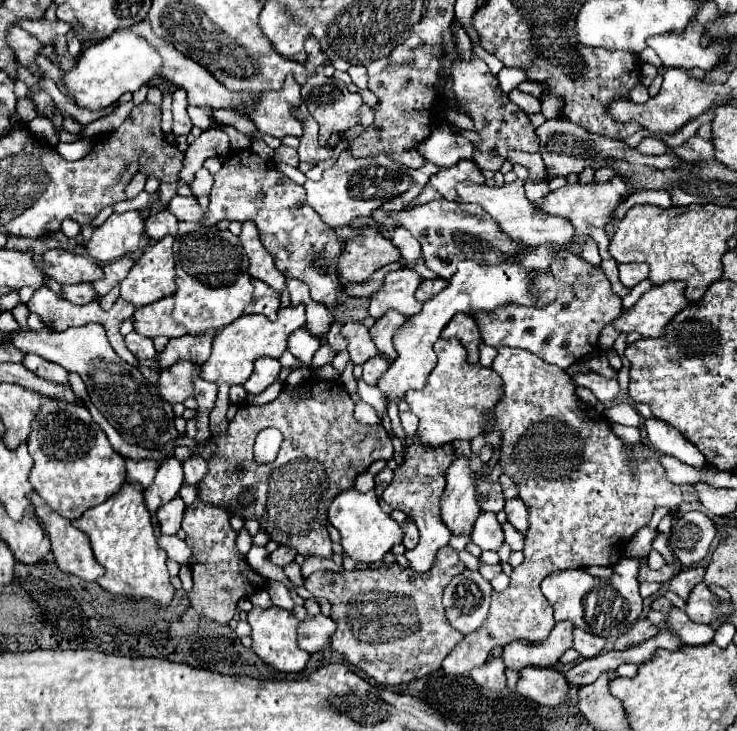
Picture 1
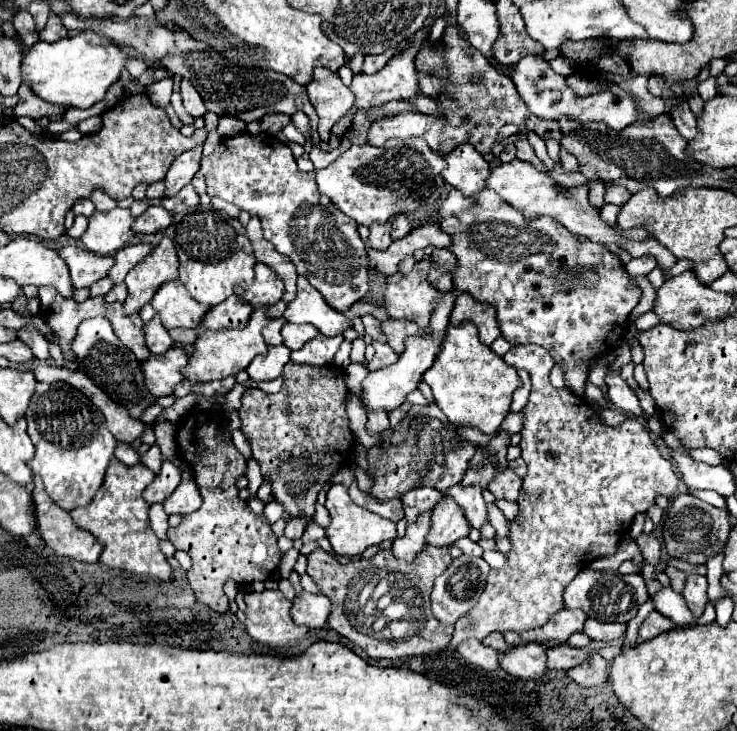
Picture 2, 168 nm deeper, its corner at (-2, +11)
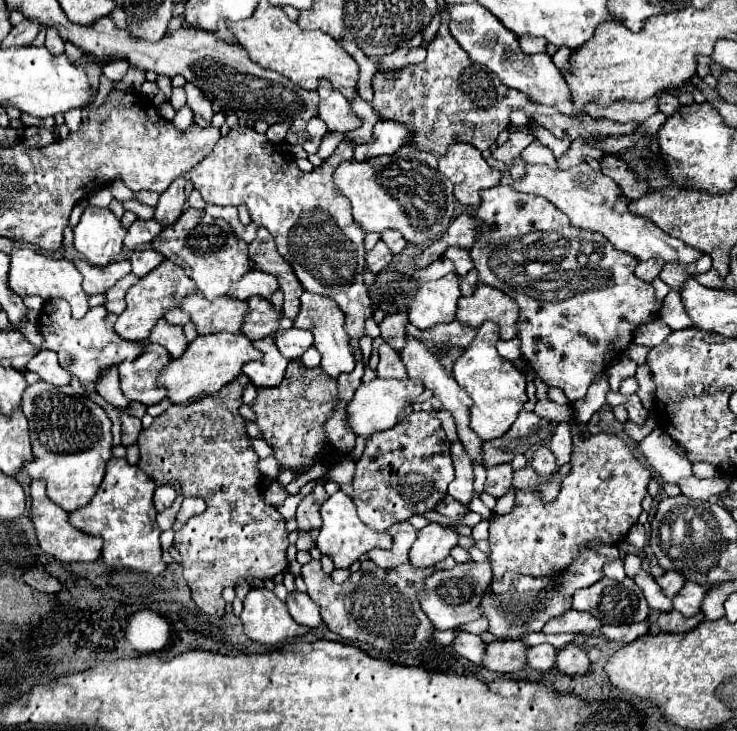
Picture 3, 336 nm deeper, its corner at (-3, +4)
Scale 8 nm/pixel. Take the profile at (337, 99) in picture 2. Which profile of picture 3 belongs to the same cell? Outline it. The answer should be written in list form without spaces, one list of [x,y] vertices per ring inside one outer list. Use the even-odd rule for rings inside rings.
[[[321,79],[317,89],[321,101],[319,101],[319,119],[327,125],[327,133],[339,131],[349,133],[361,125],[361,121],[351,113],[347,99],[341,91],[333,89],[329,81]]]

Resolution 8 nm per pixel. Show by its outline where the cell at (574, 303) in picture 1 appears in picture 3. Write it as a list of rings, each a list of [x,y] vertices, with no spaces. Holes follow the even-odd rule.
[[[497,185],[497,187],[491,187],[491,189],[485,189],[481,191],[481,205],[477,205],[475,209],[471,209],[471,215],[477,217],[477,221],[481,221],[483,225],[479,227],[479,237],[477,237],[477,243],[469,249],[469,255],[473,259],[473,265],[479,273],[477,281],[479,283],[485,283],[485,285],[491,285],[495,289],[501,289],[505,291],[505,295],[513,297],[513,301],[519,305],[519,319],[517,319],[517,337],[521,341],[521,355],[523,359],[527,359],[533,369],[537,371],[537,375],[549,385],[549,387],[559,387],[565,391],[567,399],[571,403],[575,401],[581,401],[585,399],[587,395],[587,389],[589,385],[593,383],[593,379],[603,373],[615,359],[621,357],[629,343],[633,341],[633,331],[647,323],[653,315],[659,315],[659,309],[661,309],[661,303],[655,301],[655,295],[653,295],[653,287],[651,283],[647,281],[641,281],[635,277],[635,257],[629,255],[629,253],[623,253],[619,249],[615,249],[603,235],[599,233],[589,233],[589,231],[581,231],[581,229],[575,229],[571,227],[569,219],[565,213],[561,213],[557,207],[553,207],[547,199],[543,197],[537,197],[537,195],[527,195],[527,193],[517,193],[513,191],[509,185]]]

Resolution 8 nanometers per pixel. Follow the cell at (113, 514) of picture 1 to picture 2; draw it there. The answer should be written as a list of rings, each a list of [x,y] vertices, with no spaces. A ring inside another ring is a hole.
[[[112,458],[110,466],[106,468],[104,486],[100,486],[100,492],[96,492],[94,500],[88,506],[72,510],[70,516],[74,524],[78,524],[82,530],[88,530],[102,542],[104,550],[100,554],[100,562],[104,566],[126,570],[132,574],[150,574],[168,582],[172,576],[172,568],[166,562],[166,556],[160,552],[160,546],[158,546],[160,540],[150,528],[150,522],[148,522],[150,504],[142,498],[144,488],[154,478],[156,474],[144,464],[126,466],[120,460]]]

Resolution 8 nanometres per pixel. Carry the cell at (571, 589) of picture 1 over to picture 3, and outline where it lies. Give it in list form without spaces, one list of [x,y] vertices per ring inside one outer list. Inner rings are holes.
[[[603,577],[601,581],[597,581],[595,585],[591,585],[587,589],[577,589],[575,595],[573,595],[573,609],[587,611],[587,613],[591,613],[595,619],[599,619],[605,625],[641,623],[649,615],[649,607],[647,607],[647,601],[645,601],[641,589],[629,577],[623,583],[617,583],[617,581],[609,579],[609,577]]]

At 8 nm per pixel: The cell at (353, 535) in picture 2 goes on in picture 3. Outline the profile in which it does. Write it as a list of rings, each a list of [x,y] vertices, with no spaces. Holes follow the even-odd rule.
[[[337,491],[335,495],[331,495],[323,505],[321,505],[321,519],[323,519],[323,527],[319,531],[317,537],[317,549],[323,555],[329,555],[335,563],[335,567],[351,567],[351,563],[355,563],[363,553],[381,547],[381,549],[389,549],[393,545],[391,535],[387,531],[373,531],[371,527],[367,527],[355,513],[355,505],[353,499],[347,497],[343,491]]]

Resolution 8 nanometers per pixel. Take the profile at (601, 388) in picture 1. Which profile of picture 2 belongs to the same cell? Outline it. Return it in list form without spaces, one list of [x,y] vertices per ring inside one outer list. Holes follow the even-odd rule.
[[[608,372],[606,384],[608,384],[608,400],[610,400],[616,408],[620,408],[620,410],[624,410],[624,412],[628,412],[628,414],[632,414],[632,416],[640,416],[640,414],[642,414],[642,408],[640,408],[640,402],[638,402],[638,398],[636,398],[636,394],[634,394],[634,392],[630,390],[630,386],[620,378],[620,374]]]

